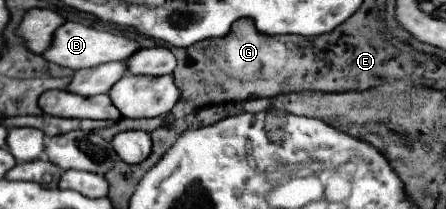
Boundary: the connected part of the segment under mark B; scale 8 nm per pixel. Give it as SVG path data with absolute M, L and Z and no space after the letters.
M68 21L56 31L56 37L54 37L50 49L44 53L44 59L52 61L60 67L70 67L70 69L78 71L78 69L96 67L96 65L110 63L110 61L126 61L138 49L140 49L140 45L130 37L114 35L110 31L104 31L104 29L96 29L96 27L88 27L88 25L82 25L82 23Z

